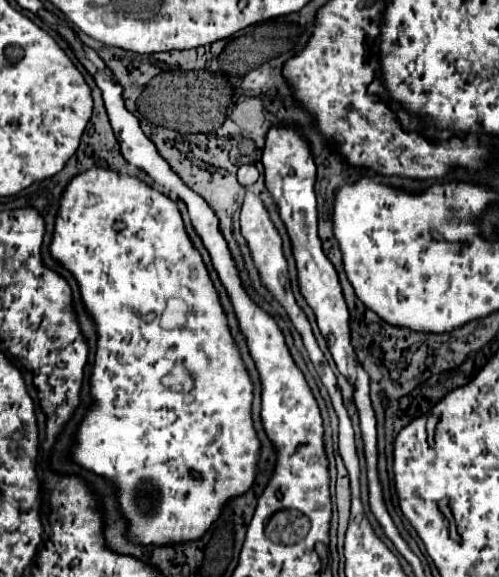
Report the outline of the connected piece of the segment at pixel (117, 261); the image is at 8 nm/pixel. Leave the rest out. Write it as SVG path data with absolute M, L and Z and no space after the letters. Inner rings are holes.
M101 167L87 169L79 175L75 175L67 183L67 187L63 189L63 193L59 197L57 215L55 215L55 231L53 231L53 239L49 243L49 253L57 263L61 263L77 279L83 307L85 307L87 315L93 319L95 331L97 331L97 353L95 353L95 365L93 365L91 379L89 379L91 405L87 407L87 413L83 415L83 421L79 423L79 427L75 431L73 445L71 445L71 461L85 471L91 471L91 473L101 475L101 477L111 477L111 481L115 481L115 495L117 495L117 503L119 503L119 513L127 523L127 539L131 543L143 545L143 547L147 547L147 545L163 547L163 545L175 545L175 543L203 539L205 531L221 517L225 503L233 497L247 493L253 487L255 477L257 477L257 461L259 461L261 443L257 439L257 433L253 427L253 415L251 415L253 381L251 381L249 371L241 359L241 351L239 351L239 347L229 331L227 315L221 307L219 293L209 277L209 271L201 259L201 253L193 247L193 243L185 231L177 203L173 199L169 199L165 193L157 191L155 187L143 183L137 177L123 175L123 173L117 173L111 169L101 169ZM171 297L183 299L189 307L185 329L165 331L159 327L161 311L165 309L165 303ZM177 365L185 367L185 371L193 379L193 389L187 393L173 391L161 383L161 379Z

